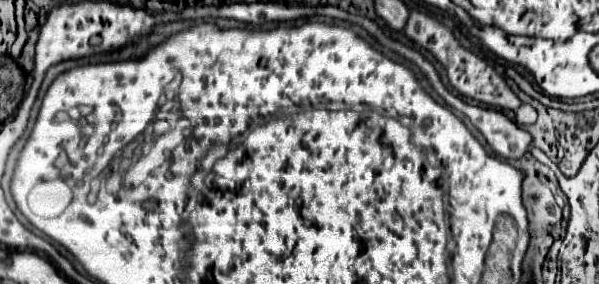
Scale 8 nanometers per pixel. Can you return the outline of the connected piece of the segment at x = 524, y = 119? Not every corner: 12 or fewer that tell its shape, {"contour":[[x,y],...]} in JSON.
{"contour":[[521,104],[517,114],[519,126],[535,124],[537,112],[529,104]]}

